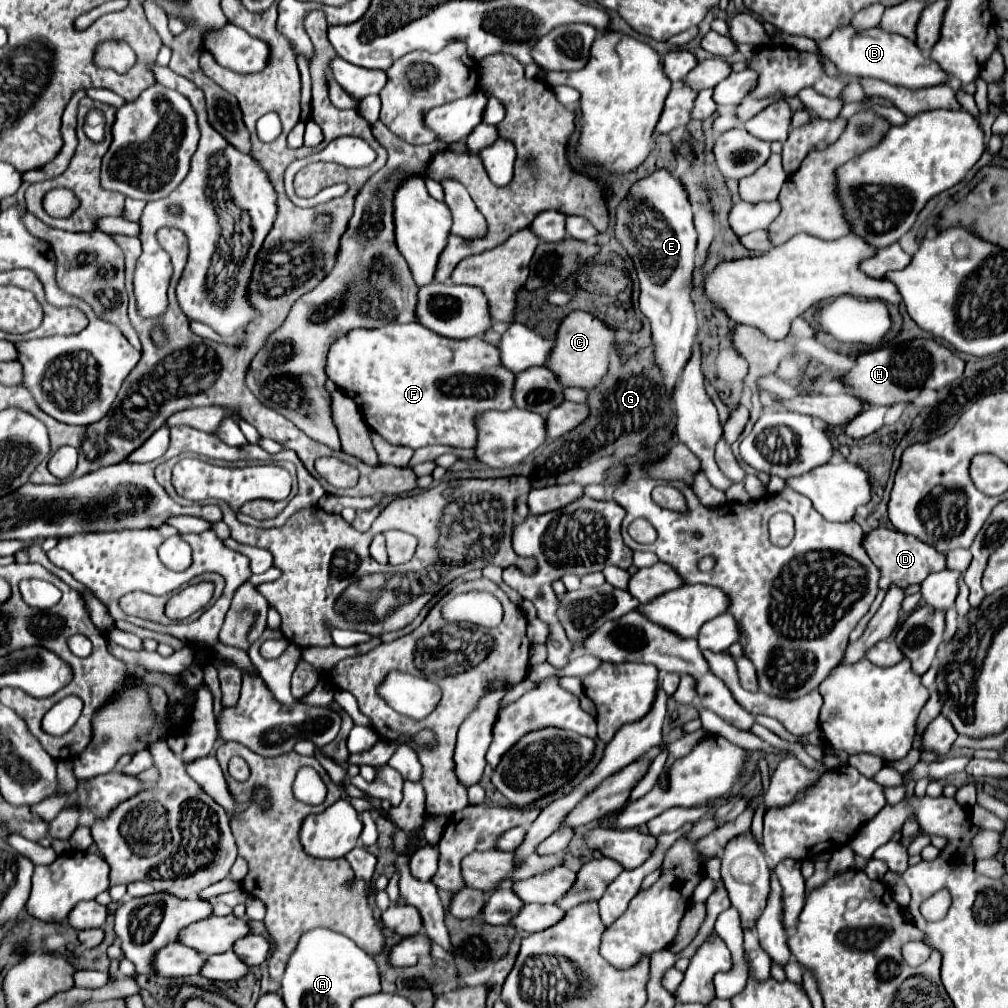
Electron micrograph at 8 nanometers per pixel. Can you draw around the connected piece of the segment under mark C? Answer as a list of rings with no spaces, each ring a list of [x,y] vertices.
[[[576,310],[570,312],[558,326],[554,348],[548,356],[546,368],[552,370],[562,386],[578,386],[578,388],[594,388],[604,372],[608,370],[608,350],[616,344],[616,336],[610,328],[606,328],[598,318],[588,312]]]

